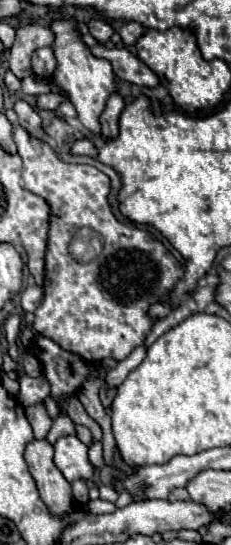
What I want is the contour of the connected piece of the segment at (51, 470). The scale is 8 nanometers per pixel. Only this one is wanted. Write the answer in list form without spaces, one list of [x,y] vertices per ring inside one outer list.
[[[30,441],[26,445],[26,463],[40,491],[40,499],[48,507],[48,511],[56,517],[66,517],[70,509],[74,509],[72,489],[64,475],[52,463],[52,445],[44,441]]]

